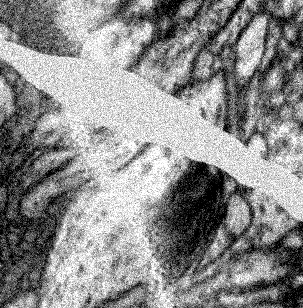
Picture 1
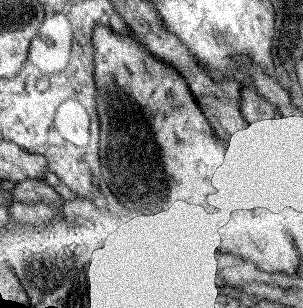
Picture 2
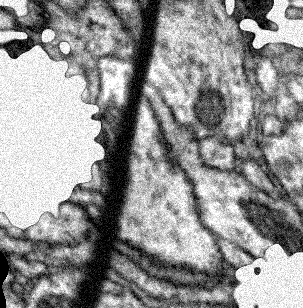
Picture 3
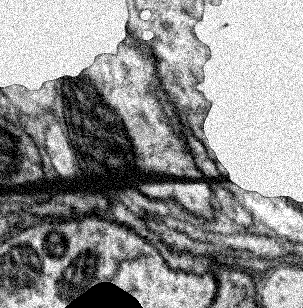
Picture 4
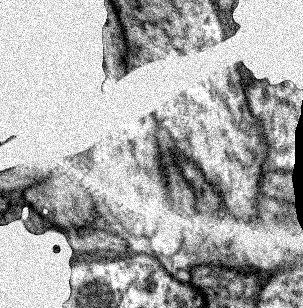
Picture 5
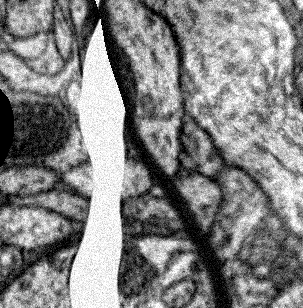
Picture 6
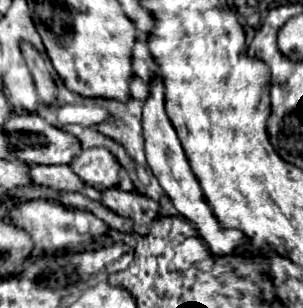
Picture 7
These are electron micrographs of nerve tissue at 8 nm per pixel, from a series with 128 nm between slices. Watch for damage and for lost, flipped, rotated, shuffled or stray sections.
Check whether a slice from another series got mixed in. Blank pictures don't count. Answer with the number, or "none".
none

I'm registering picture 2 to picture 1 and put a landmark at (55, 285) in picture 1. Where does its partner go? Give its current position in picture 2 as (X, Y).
(288, 246)

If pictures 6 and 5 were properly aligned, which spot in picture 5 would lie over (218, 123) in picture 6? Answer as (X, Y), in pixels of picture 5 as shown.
(182, 127)

